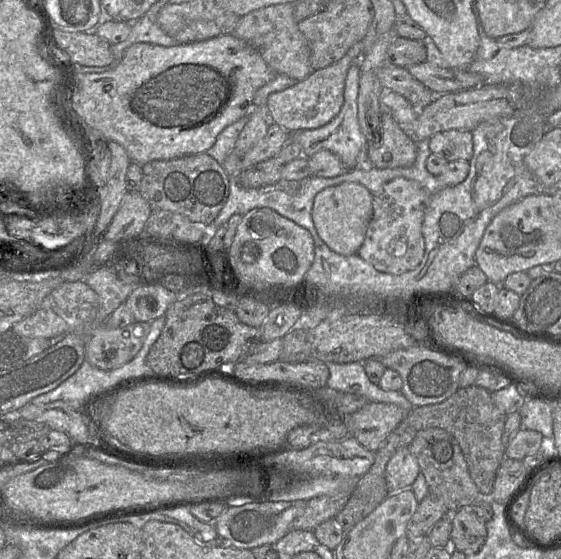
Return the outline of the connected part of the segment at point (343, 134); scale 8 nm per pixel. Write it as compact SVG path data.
M355 62L347 72L344 88L344 102L341 110L331 121L315 129L289 132L290 134L294 134L296 141L300 144L303 157L310 157L319 150L326 149L333 152L348 170L365 167L369 164L367 158L367 142L358 122L357 99L359 92L359 75L359 63Z

